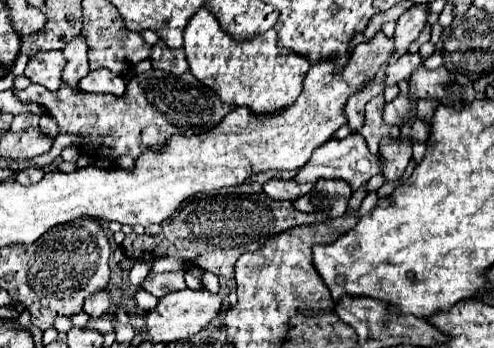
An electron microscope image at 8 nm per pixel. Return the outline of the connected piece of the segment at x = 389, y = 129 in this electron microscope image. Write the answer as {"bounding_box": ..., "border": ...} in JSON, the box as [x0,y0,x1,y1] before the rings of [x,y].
{"bounding_box":[359,95,399,153],"border":[[[377,95],[373,97],[369,103],[367,103],[367,113],[365,113],[365,125],[359,129],[359,133],[367,139],[367,145],[371,147],[373,153],[377,153],[377,147],[379,147],[379,141],[387,135],[391,137],[399,137],[399,127],[397,125],[387,125],[383,121],[383,105],[385,105],[385,99],[383,95]]]}

